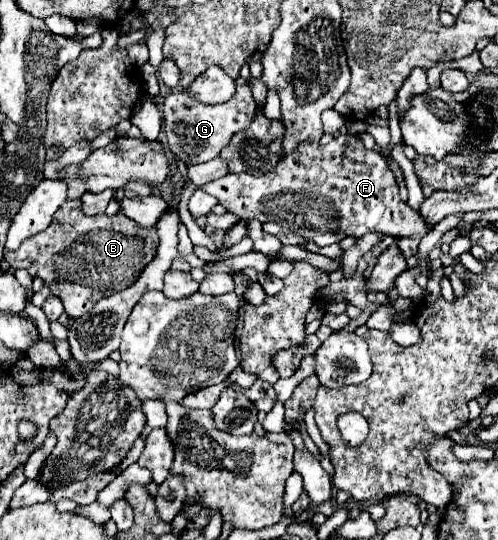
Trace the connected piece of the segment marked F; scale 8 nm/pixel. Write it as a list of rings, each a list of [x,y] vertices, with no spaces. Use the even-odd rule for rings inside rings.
[[[337,135],[329,143],[311,141],[301,143],[291,155],[285,155],[277,167],[265,175],[253,177],[249,173],[231,173],[221,179],[203,185],[203,191],[217,197],[219,203],[239,219],[257,219],[261,223],[275,221],[287,223],[291,231],[301,233],[317,243],[321,243],[327,231],[341,233],[347,237],[361,237],[369,231],[385,233],[391,237],[405,237],[405,235],[427,235],[427,223],[419,213],[415,213],[405,201],[399,197],[399,187],[395,181],[393,171],[389,169],[387,161],[373,149],[365,149],[357,135]]]

